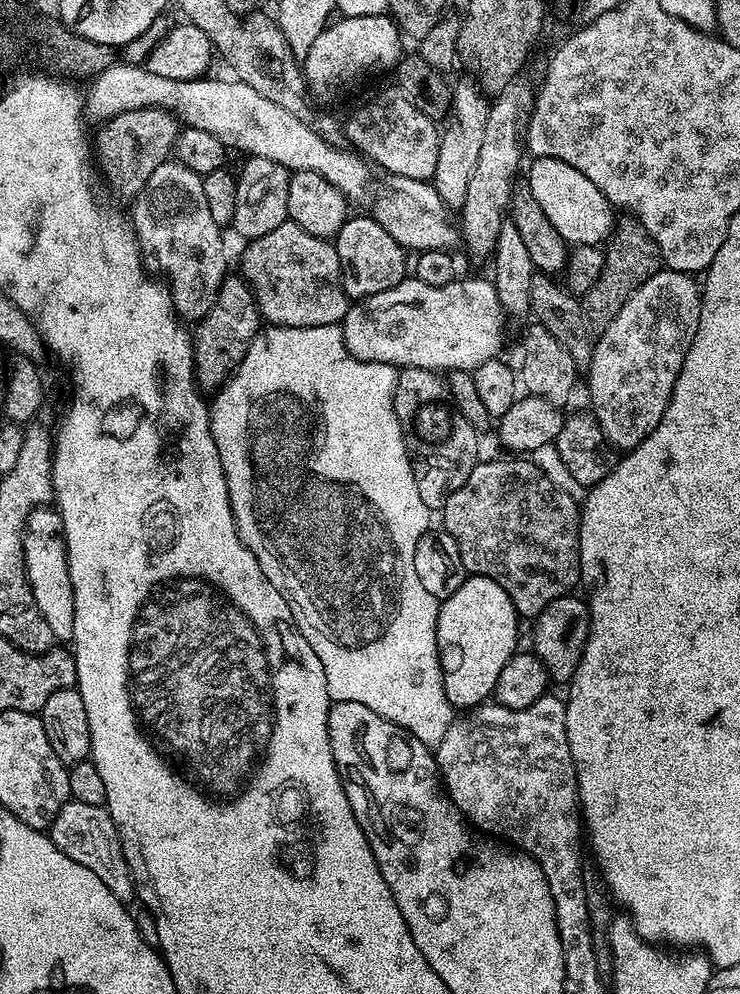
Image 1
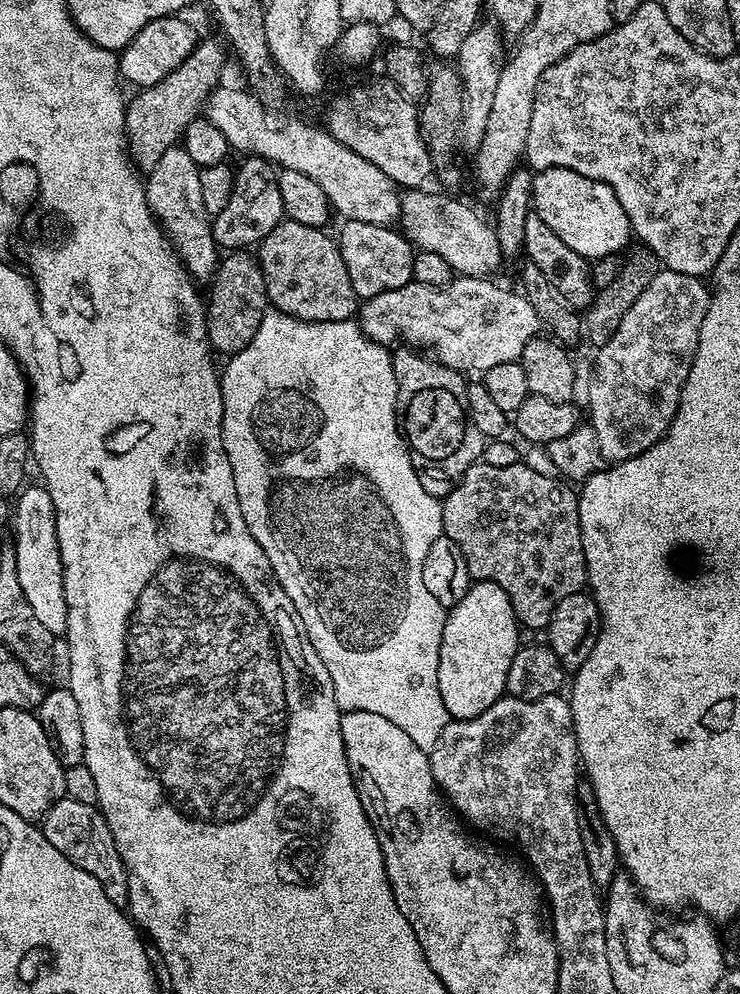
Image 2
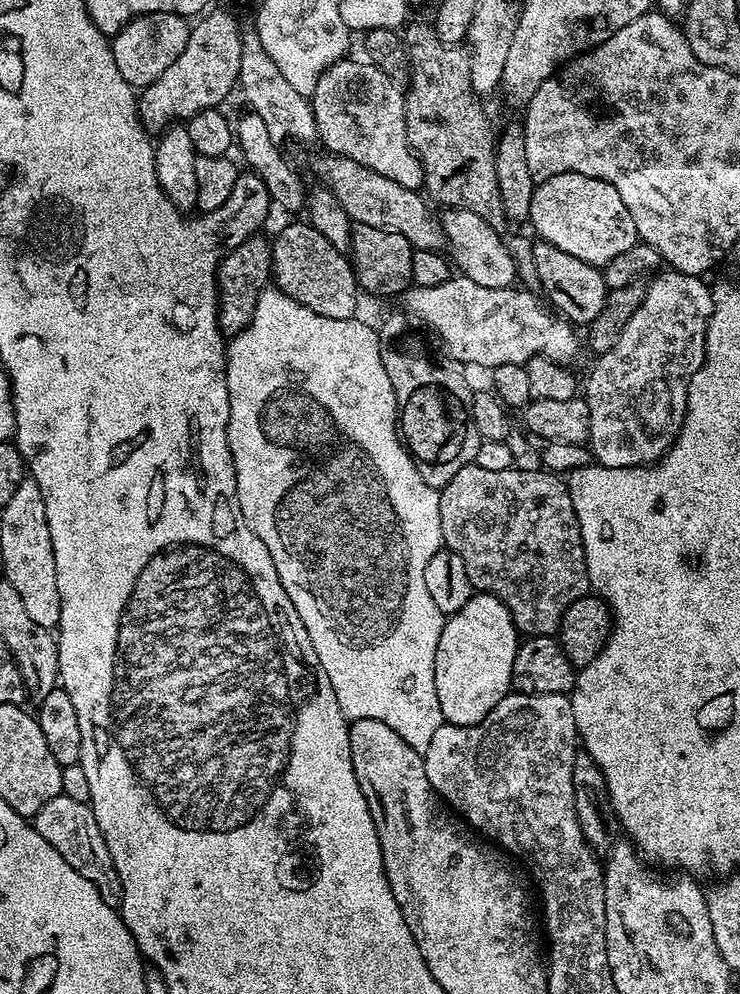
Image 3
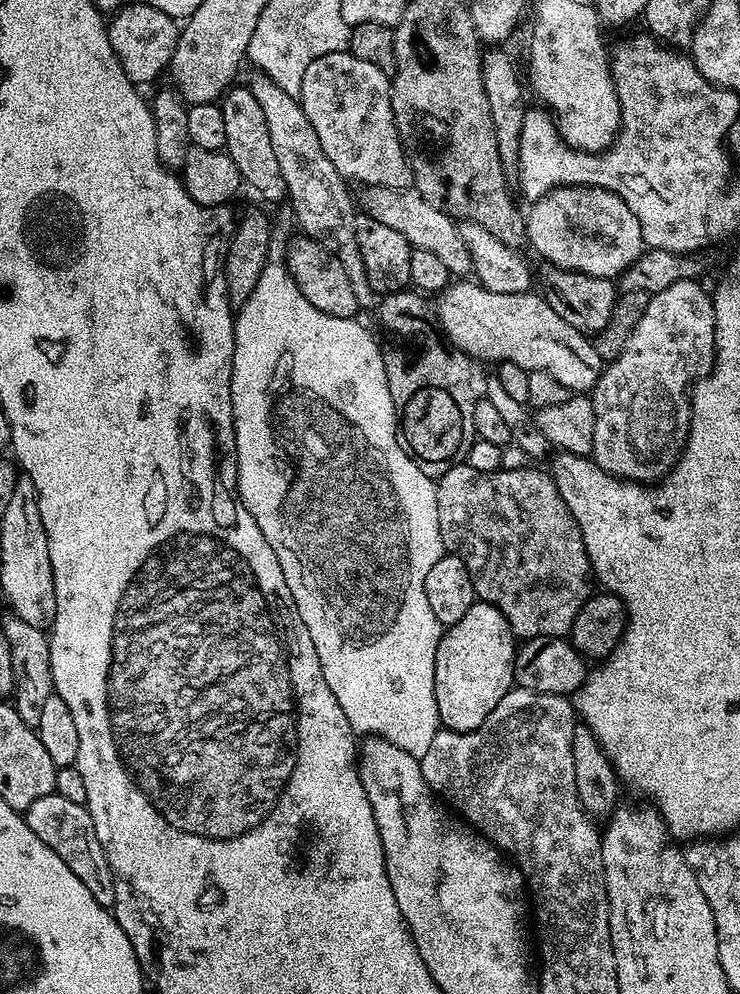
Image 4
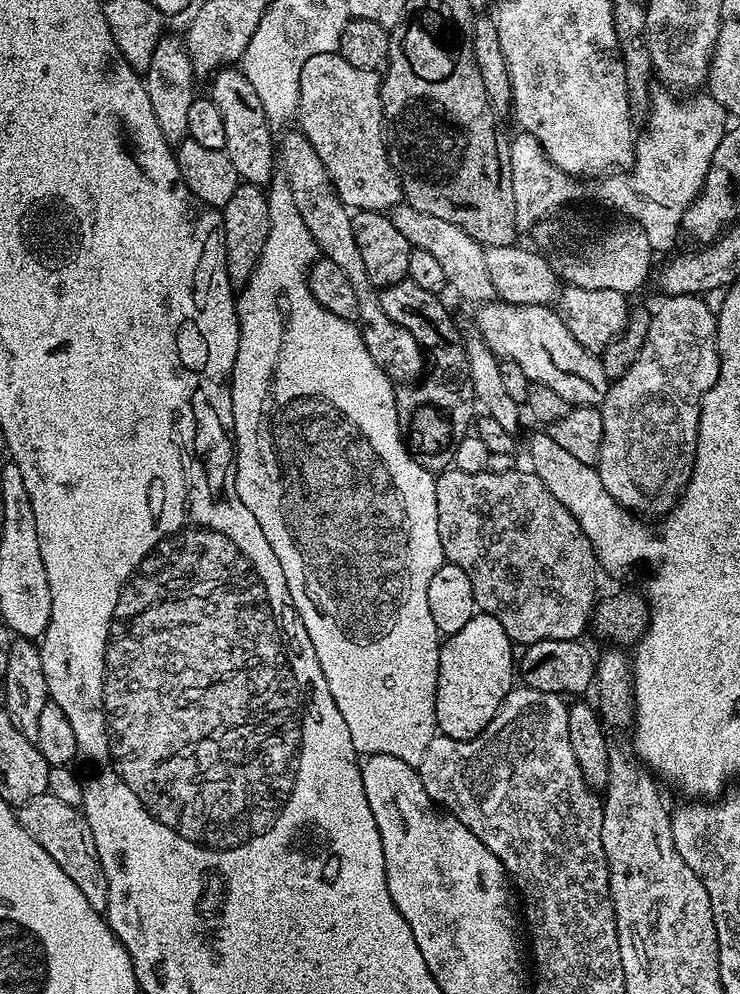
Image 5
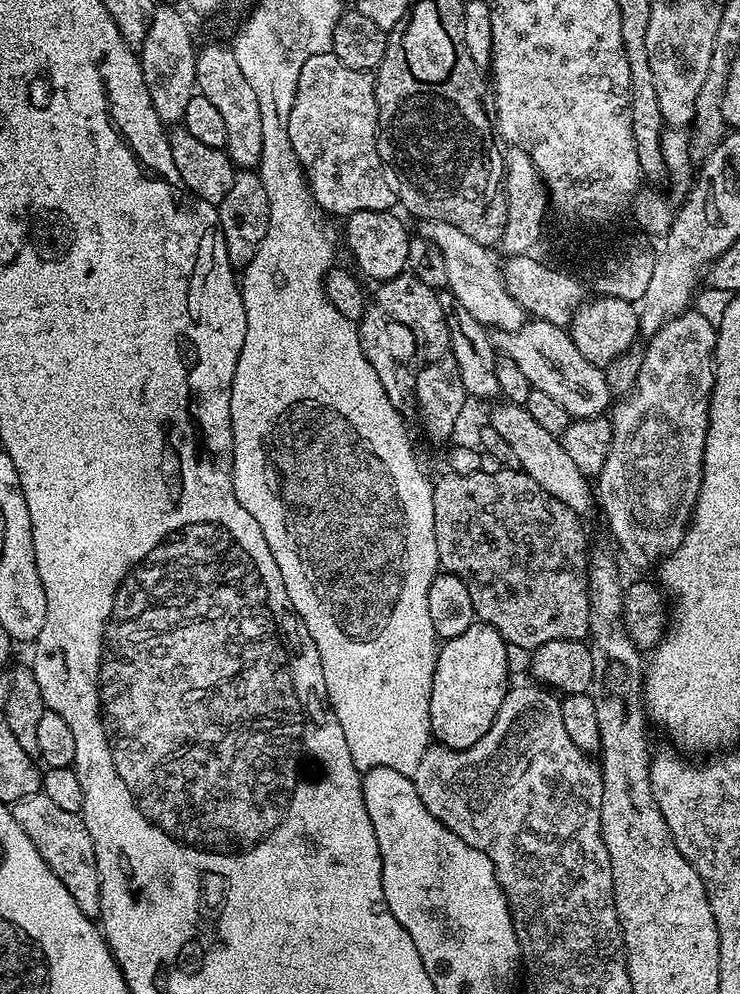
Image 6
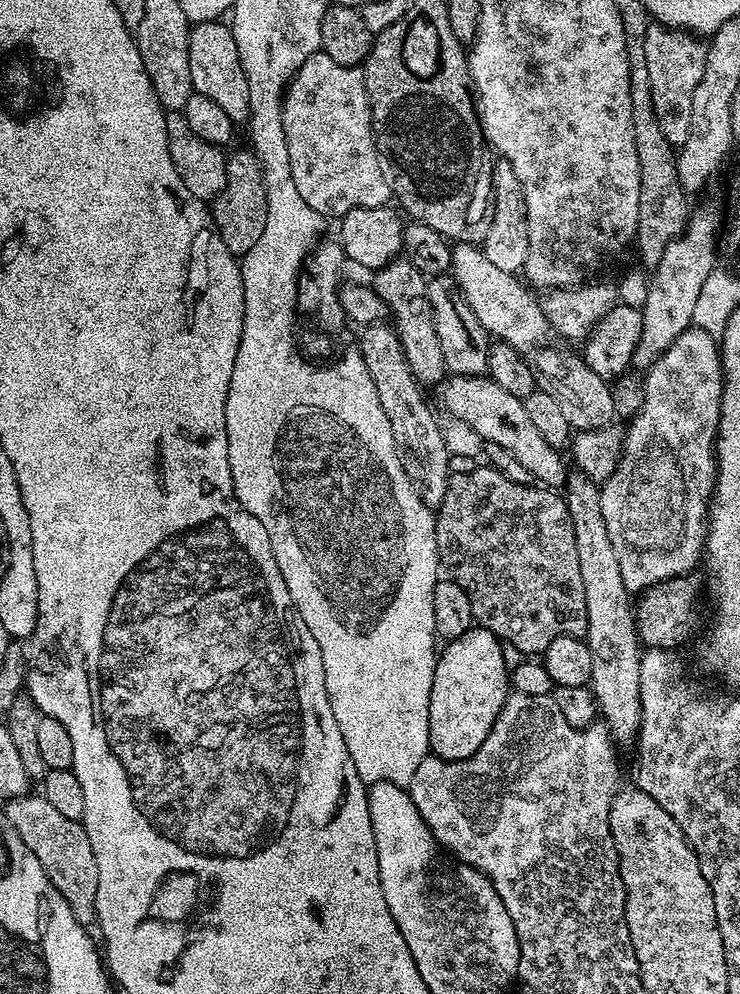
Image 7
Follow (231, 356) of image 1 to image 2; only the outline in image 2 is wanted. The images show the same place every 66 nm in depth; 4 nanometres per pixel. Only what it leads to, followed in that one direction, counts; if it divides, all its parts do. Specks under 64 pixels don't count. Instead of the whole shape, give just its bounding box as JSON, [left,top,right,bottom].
[206,250,269,354]

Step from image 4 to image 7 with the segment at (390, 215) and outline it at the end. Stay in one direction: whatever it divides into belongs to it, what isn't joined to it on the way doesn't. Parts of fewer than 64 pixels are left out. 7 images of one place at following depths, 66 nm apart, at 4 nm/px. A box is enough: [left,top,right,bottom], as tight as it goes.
[451,243,552,352]

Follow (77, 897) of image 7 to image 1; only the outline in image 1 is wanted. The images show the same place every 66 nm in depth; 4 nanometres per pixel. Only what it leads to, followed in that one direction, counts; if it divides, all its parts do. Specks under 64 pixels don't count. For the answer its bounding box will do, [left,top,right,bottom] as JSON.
[50,800,138,906]

